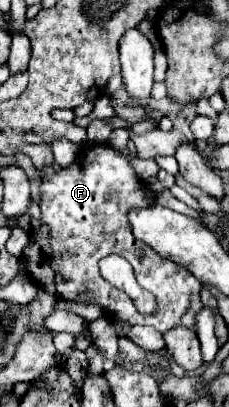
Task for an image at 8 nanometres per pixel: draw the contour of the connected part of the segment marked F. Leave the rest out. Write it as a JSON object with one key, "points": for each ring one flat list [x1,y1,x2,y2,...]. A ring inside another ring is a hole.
{"points":[[85,146,73,164,41,182,41,226,31,232,23,252,23,262,31,278,43,290,65,300,73,300,79,290,87,290,91,302,103,306,109,318,153,326,159,332,173,326,193,328,195,314,201,310,201,282,187,268,161,258,131,232,127,212,131,208,145,208,147,192,149,188,135,176,119,152,105,146],[111,252,127,258,137,282,157,296,159,308,151,318,141,316,133,300,99,274,99,260]]}

